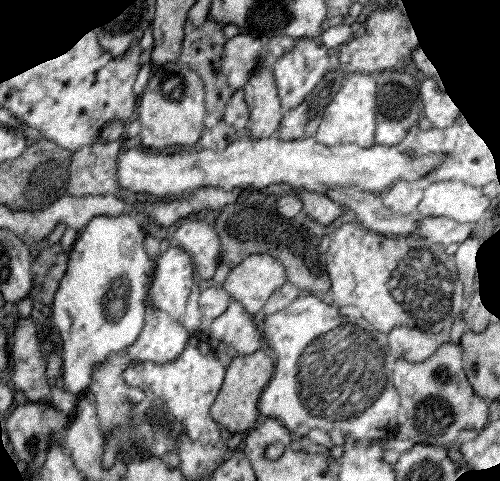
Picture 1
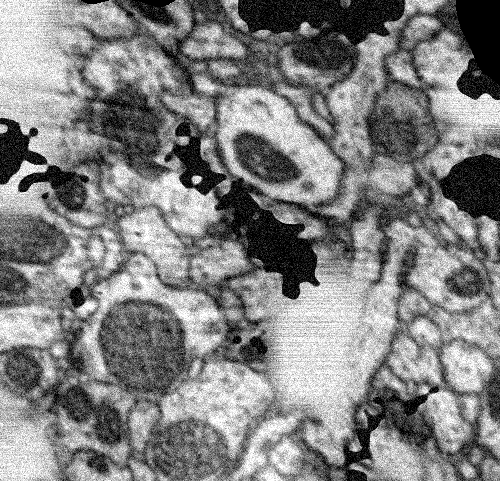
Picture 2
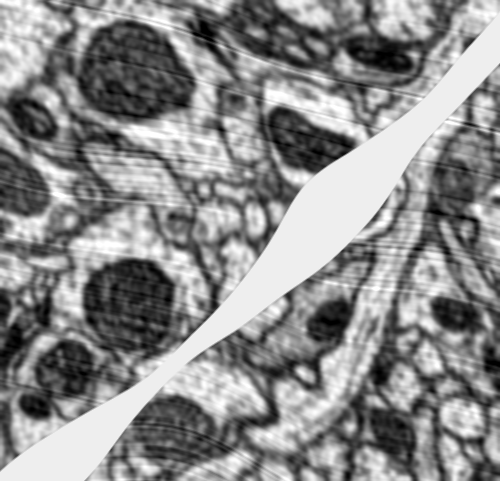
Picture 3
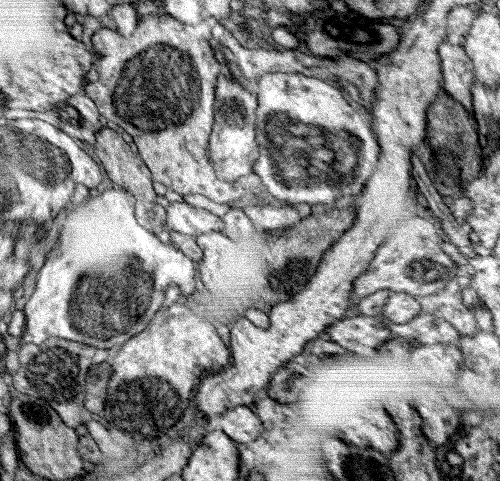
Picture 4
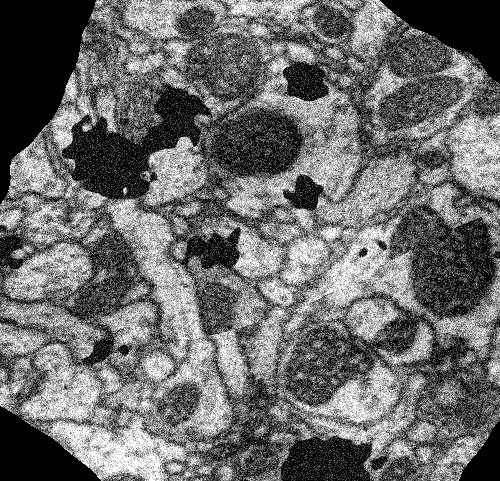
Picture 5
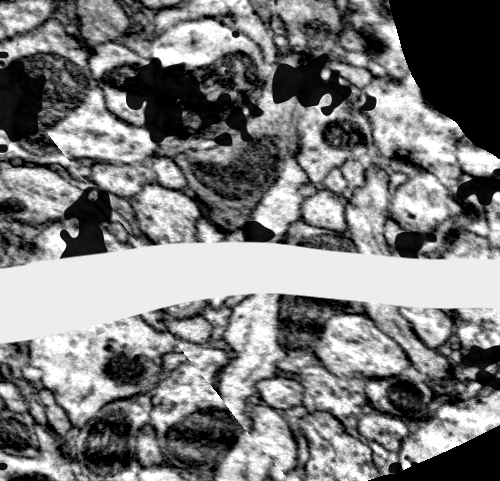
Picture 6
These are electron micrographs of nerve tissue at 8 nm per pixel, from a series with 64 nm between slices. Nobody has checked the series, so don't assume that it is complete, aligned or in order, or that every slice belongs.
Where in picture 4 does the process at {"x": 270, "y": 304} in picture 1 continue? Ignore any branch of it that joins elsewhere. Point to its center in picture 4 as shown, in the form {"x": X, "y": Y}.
{"x": 186, "y": 243}

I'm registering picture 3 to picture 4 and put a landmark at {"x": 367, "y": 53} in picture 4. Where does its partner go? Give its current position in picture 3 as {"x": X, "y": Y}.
{"x": 388, "y": 74}

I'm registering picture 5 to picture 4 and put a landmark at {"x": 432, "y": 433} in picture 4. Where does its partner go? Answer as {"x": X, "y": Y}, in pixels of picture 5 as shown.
{"x": 2, "y": 329}

